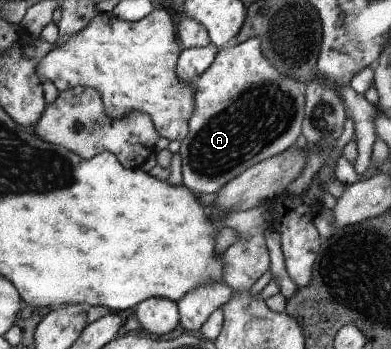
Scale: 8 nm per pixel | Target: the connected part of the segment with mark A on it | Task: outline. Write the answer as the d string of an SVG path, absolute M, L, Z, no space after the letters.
M252 37L244 42L232 42L225 47L222 47L214 62L202 73L202 76L198 78L193 84L197 90L195 94L195 111L189 120L189 133L184 140L181 140L181 147L179 152L182 157L182 180L190 190L193 190L195 194L214 194L217 193L222 187L226 186L231 180L239 177L242 173L245 173L249 168L254 165L260 164L266 159L272 158L272 156L280 154L282 151L294 146L296 138L302 133L302 121L305 117L305 90L308 86L308 81L301 81L295 79L290 75L284 74L282 70L278 70L268 58L264 56L261 47L261 38Z

